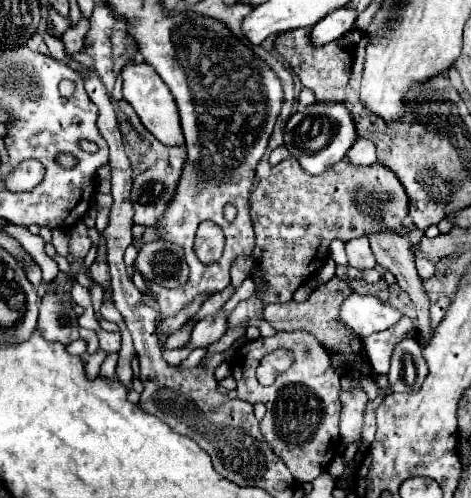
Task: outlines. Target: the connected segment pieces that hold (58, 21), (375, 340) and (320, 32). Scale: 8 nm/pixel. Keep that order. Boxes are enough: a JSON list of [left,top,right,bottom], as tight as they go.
[[48,6,70,38],[364,328,404,374],[310,8,356,46]]

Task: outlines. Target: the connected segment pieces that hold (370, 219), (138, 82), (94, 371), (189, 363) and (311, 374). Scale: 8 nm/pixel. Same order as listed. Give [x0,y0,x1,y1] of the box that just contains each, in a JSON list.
[[250,156,408,304],[122,62,184,146],[82,348,110,378],[176,347,207,369],[230,332,342,482]]

